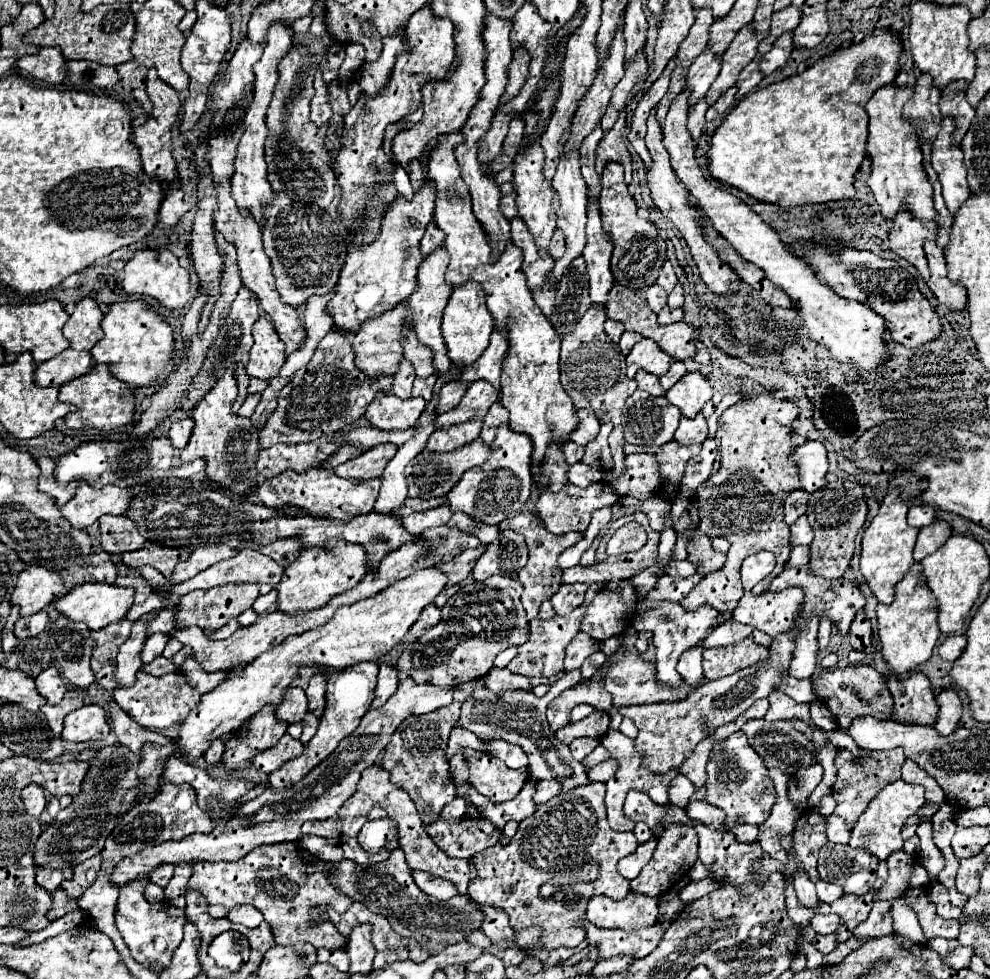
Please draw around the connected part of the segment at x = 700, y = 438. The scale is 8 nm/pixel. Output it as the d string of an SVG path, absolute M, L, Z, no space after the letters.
M699 413L695 419L681 417L681 425L675 431L675 441L681 445L693 445L693 443L703 443L707 437L707 421L703 413Z

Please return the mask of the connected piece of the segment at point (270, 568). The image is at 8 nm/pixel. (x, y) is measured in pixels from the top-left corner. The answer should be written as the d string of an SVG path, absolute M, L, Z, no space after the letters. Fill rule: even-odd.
M245 547L235 557L219 561L193 579L185 581L185 587L189 593L225 583L269 583L275 587L279 583L279 565L271 557Z

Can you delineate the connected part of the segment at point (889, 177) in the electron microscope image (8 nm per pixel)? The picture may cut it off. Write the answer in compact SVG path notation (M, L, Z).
M895 83L885 85L875 91L875 95L865 105L869 115L869 141L867 153L871 157L871 177L869 187L881 205L881 213L885 219L893 219L901 209L903 201L907 209L921 219L935 219L937 211L933 209L933 187L927 181L921 163L921 147L911 129L911 123L903 117L903 105L913 97L913 87L897 87Z

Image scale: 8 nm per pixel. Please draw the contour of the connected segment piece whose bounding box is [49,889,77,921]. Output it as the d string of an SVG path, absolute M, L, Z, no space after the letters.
M57 889L57 891L53 893L53 909L51 909L49 917L51 917L51 921L55 921L55 919L63 917L65 913L73 911L75 907L77 907L77 901L71 901L71 899L65 895L63 889Z

